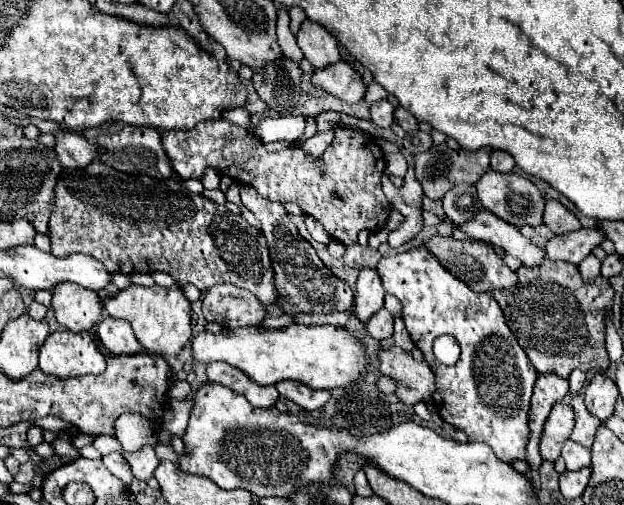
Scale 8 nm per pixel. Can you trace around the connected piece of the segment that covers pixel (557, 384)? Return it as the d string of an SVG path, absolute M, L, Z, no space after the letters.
M543 374L537 378L531 410L529 410L529 442L525 448L525 462L531 470L539 470L541 454L539 454L539 438L543 424L551 412L551 408L569 392L569 384L565 378L557 378L555 374Z

